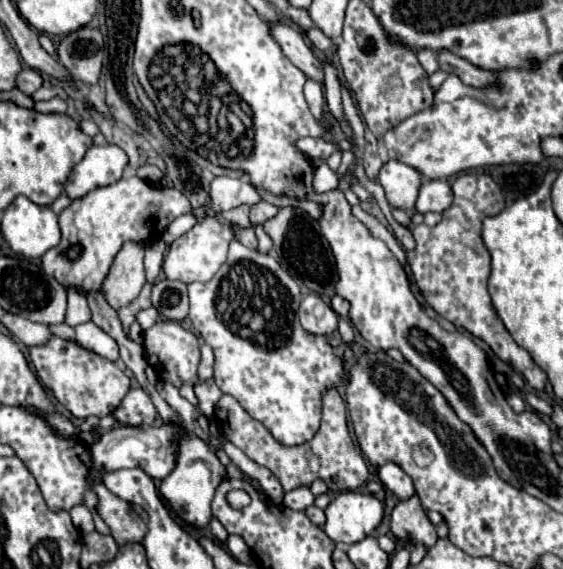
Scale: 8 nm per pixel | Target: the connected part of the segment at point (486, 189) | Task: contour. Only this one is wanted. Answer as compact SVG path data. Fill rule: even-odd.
M463 174L453 182L455 200L453 206L443 212L443 220L437 226L419 224L413 228L417 248L407 254L413 276L427 304L457 328L465 328L477 338L483 338L493 352L521 374L533 390L545 390L547 374L533 362L529 352L515 344L515 340L505 330L503 322L497 318L491 298L487 292L487 278L491 270L489 252L481 240L483 218L499 214L505 208L503 192L497 182L487 174Z

